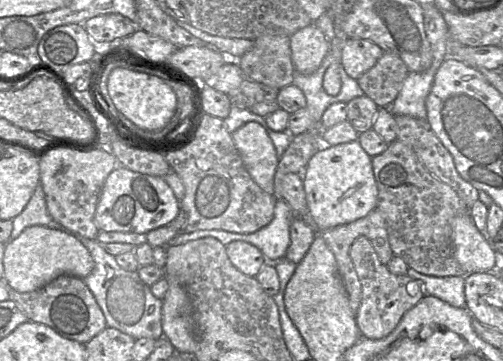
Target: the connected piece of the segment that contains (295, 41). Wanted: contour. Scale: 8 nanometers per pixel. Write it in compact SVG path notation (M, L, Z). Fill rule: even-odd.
M313 22L290 36L291 60L296 72L310 75L321 65L329 42Z

